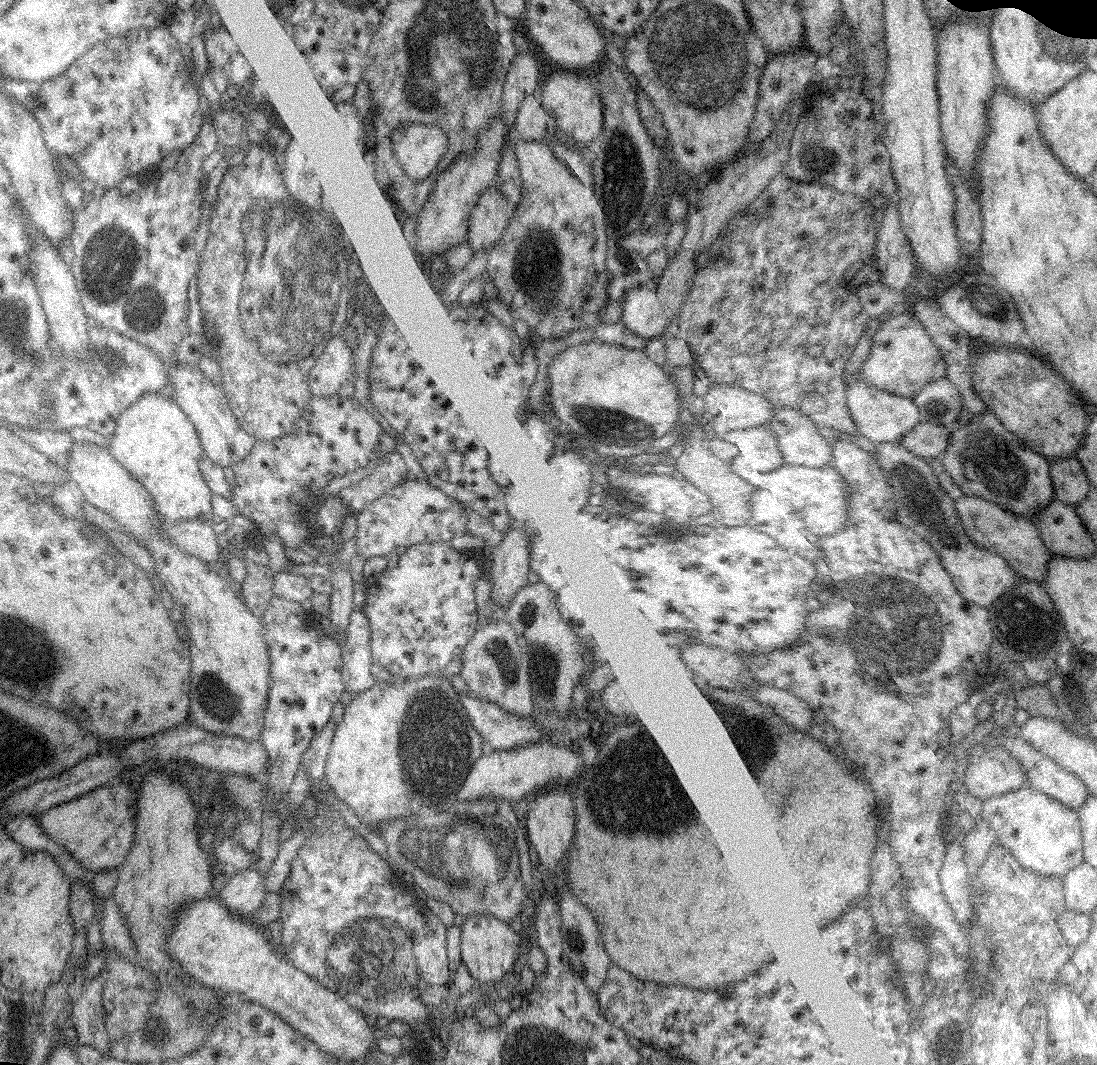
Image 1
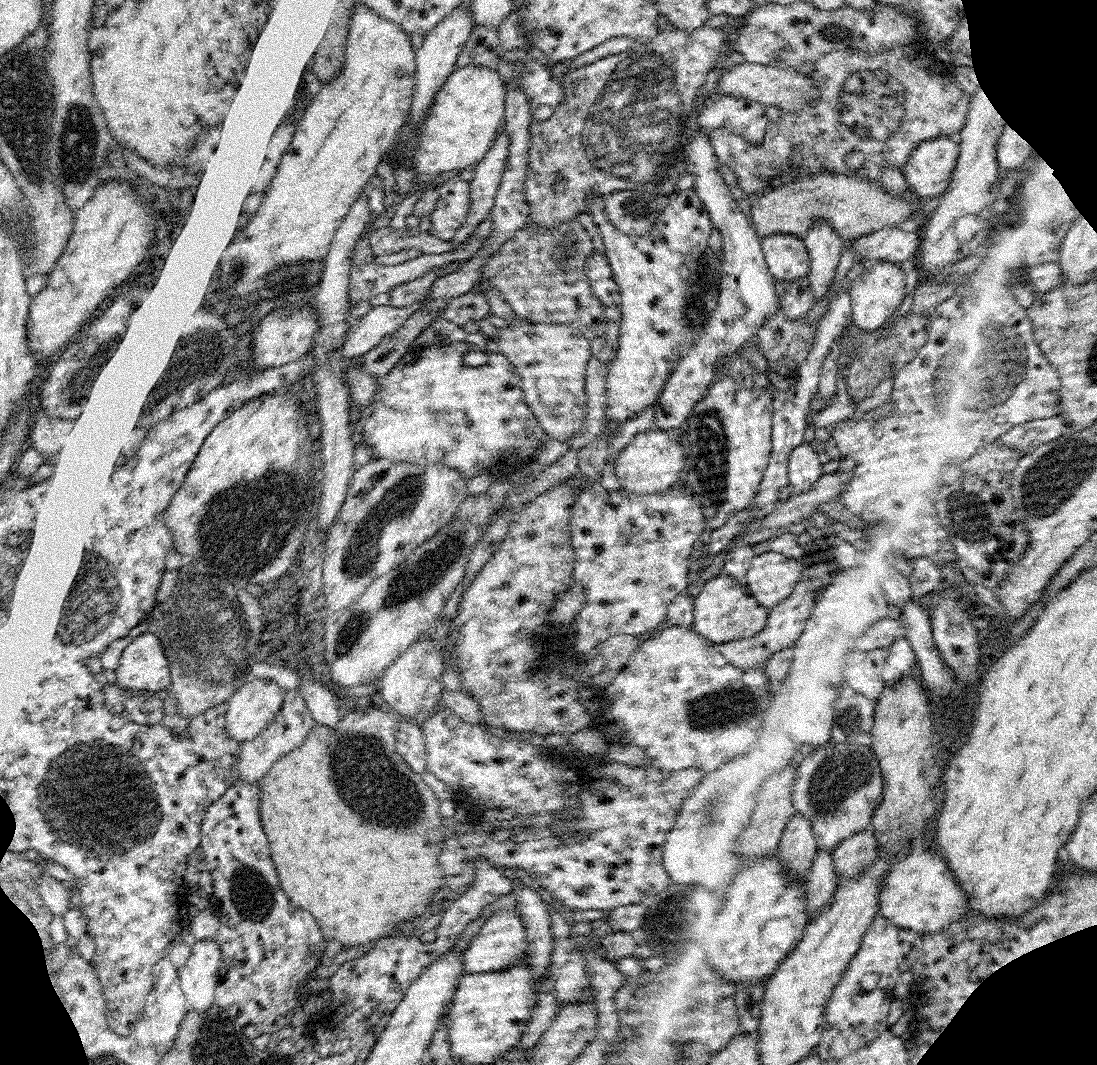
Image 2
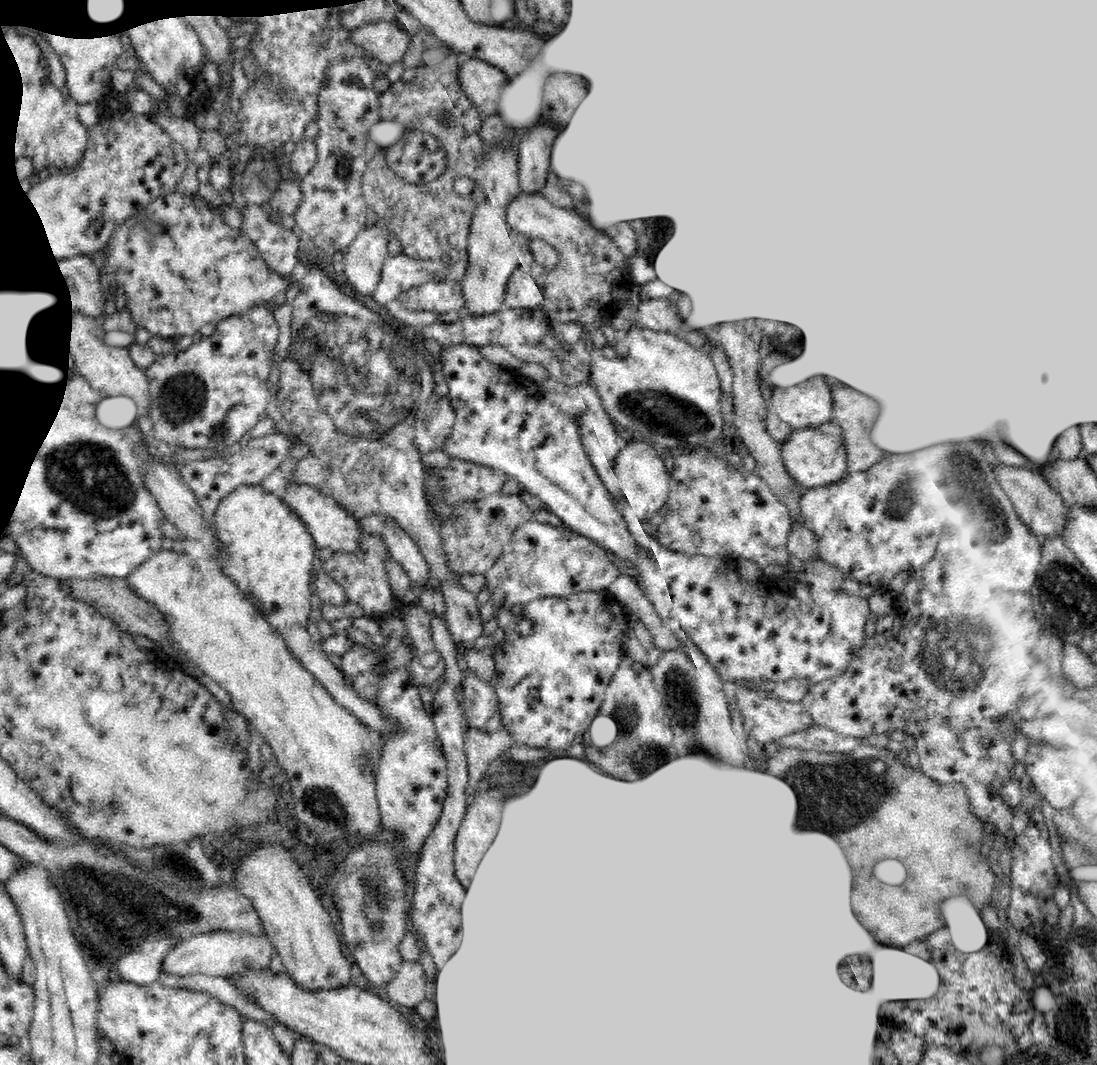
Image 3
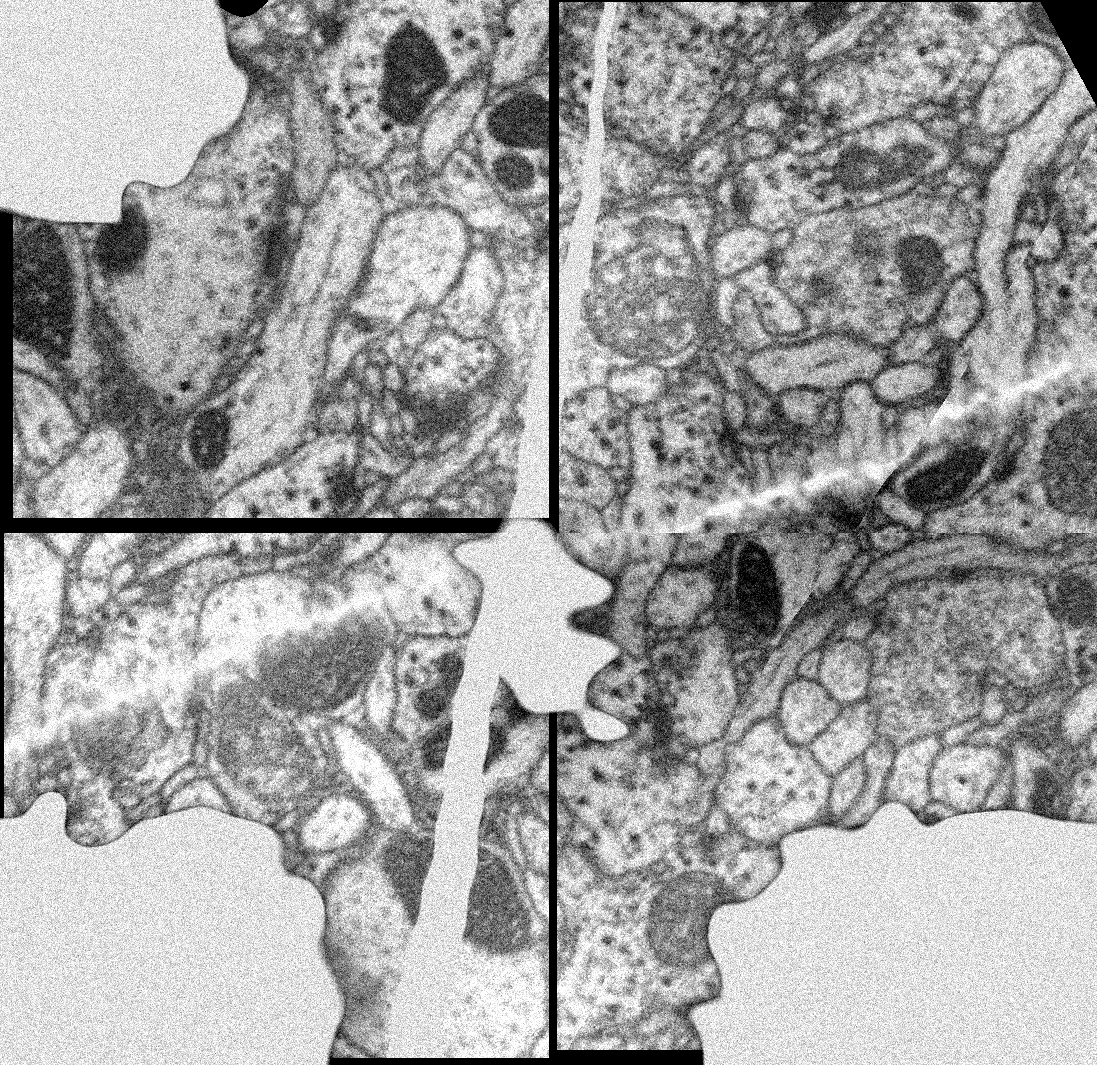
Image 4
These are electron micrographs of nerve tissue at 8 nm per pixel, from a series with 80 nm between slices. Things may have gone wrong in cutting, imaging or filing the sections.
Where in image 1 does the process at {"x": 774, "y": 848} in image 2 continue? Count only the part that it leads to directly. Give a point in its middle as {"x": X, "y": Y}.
{"x": 993, "y": 528}

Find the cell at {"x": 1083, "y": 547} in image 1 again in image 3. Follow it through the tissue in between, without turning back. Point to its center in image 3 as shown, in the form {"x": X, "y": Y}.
{"x": 1074, "y": 480}

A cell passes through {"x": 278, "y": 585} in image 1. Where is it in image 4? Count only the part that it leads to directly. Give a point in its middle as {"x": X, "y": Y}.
{"x": 374, "y": 457}

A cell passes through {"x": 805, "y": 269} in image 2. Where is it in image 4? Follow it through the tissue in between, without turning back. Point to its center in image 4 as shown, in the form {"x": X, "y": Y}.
{"x": 802, "y": 408}

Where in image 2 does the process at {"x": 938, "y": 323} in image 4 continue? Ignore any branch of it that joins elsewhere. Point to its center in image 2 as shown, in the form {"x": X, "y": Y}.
{"x": 929, "y": 170}

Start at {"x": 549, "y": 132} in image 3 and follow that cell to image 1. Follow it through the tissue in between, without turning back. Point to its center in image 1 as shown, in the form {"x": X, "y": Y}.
{"x": 534, "y": 115}

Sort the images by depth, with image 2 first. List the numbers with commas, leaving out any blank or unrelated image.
2, 3, 4, 1

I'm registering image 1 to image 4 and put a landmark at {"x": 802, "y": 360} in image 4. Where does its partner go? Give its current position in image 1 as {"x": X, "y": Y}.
{"x": 458, "y": 167}

